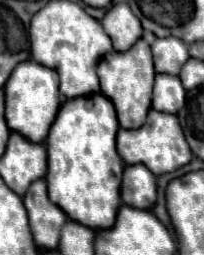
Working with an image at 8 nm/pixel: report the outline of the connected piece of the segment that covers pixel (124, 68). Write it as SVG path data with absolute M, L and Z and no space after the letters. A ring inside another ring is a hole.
M141 37L129 51L111 51L101 59L97 67L97 75L101 81L101 91L105 97L109 97L117 111L117 121L123 129L137 129L145 123L147 111L151 107L151 95L153 95L153 57L149 43Z

